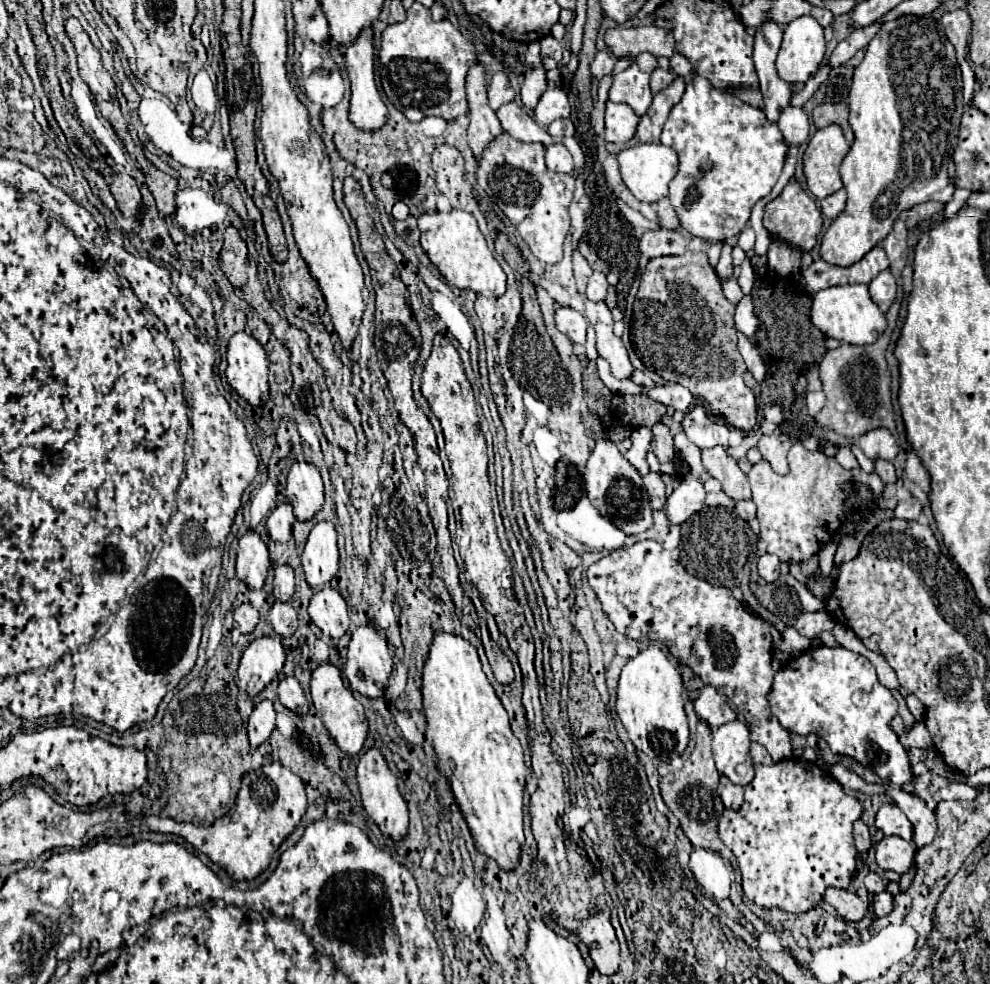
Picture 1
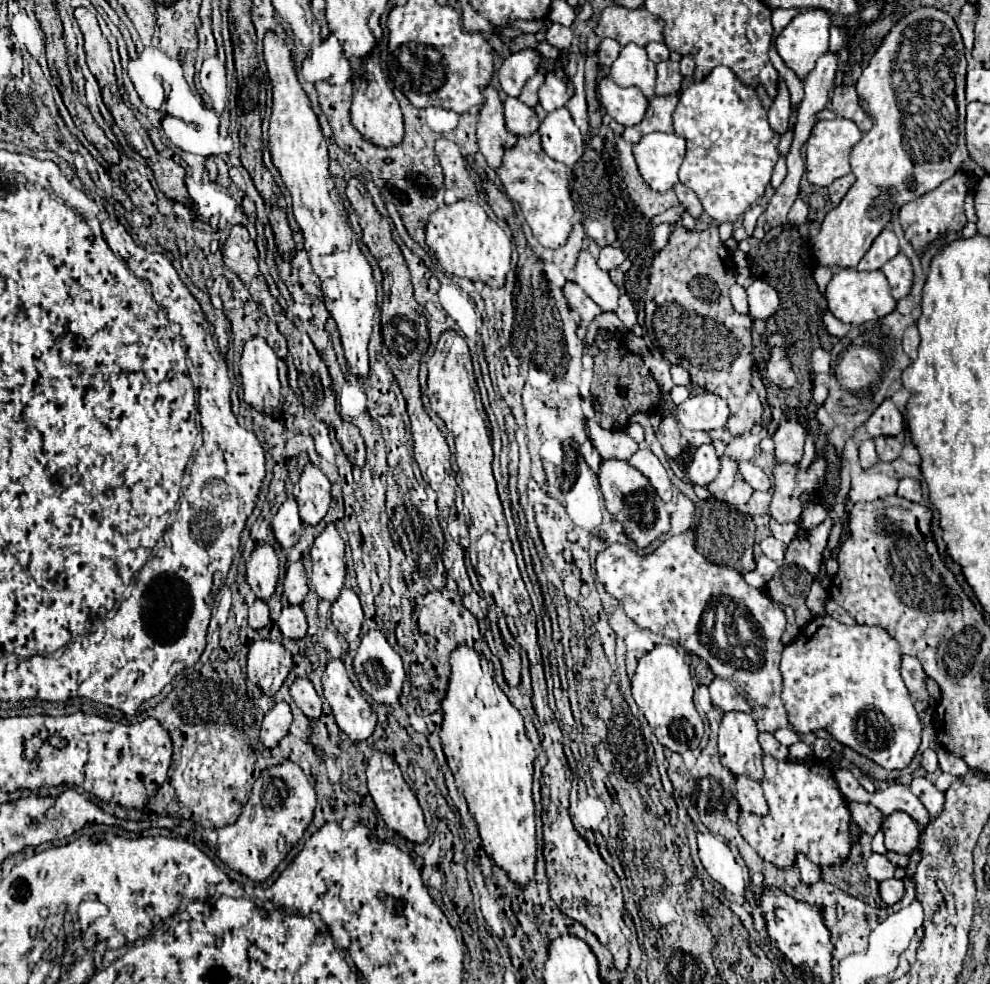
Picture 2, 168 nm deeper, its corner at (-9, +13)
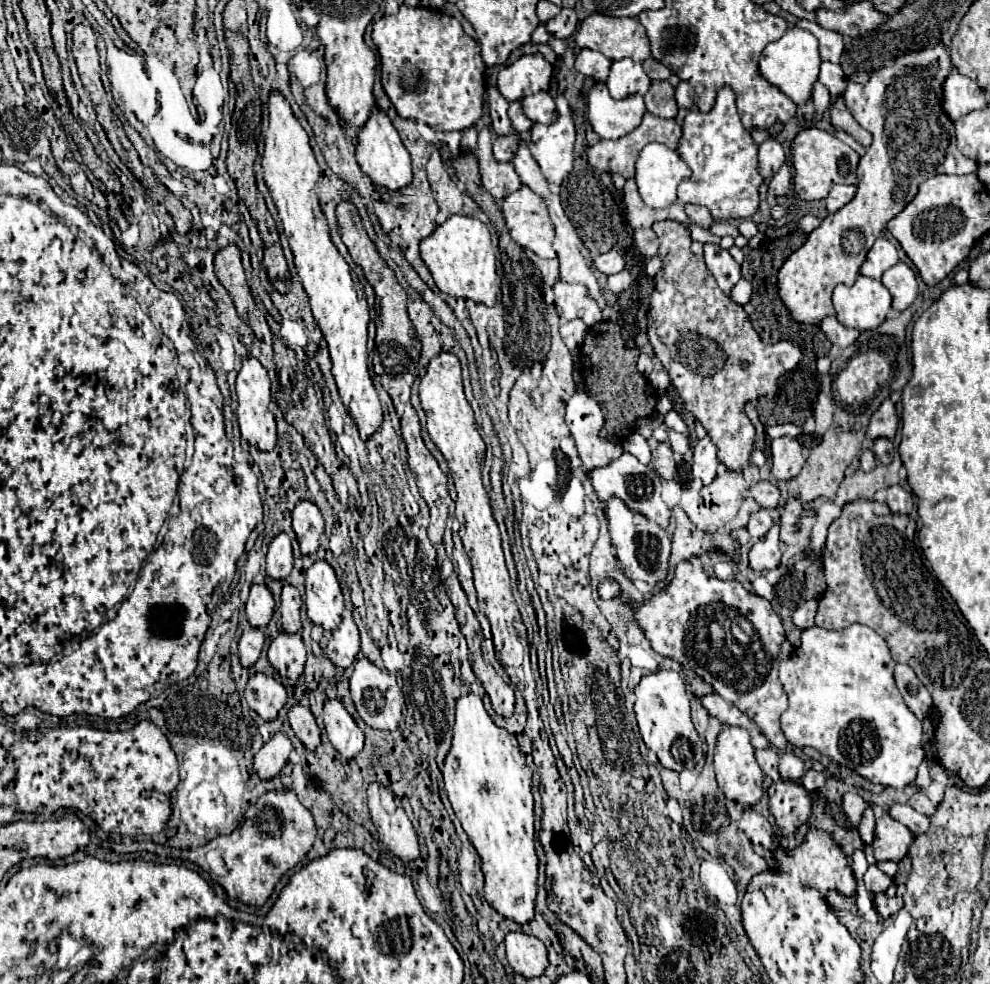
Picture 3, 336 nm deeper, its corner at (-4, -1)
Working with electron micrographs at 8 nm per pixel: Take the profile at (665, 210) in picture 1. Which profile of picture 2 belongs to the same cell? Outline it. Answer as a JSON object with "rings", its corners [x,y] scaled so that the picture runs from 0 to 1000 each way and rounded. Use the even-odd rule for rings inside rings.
{"rings":[[[684,186],[684,188],[682,188],[682,196],[684,196],[684,202],[688,204],[688,208],[690,208],[702,223],[706,223],[706,218],[710,216],[710,208],[708,208],[708,204],[704,202],[704,198],[702,198],[698,192],[694,192],[690,186]]]}

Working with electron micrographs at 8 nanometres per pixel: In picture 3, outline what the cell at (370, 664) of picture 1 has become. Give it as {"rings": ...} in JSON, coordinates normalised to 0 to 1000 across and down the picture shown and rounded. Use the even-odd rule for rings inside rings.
{"rings":[[[362,670],[354,688],[354,706],[360,716],[362,727],[368,731],[370,737],[384,741],[384,743],[396,743],[402,739],[404,729],[406,729],[406,716],[408,716],[408,706],[400,694],[400,690],[380,678],[372,670]]]}

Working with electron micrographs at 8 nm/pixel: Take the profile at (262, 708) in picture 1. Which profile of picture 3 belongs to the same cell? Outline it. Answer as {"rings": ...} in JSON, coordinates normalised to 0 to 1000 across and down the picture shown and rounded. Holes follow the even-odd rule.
{"rings":[[[281,743],[265,757],[265,761],[257,769],[257,784],[265,792],[275,792],[283,786],[283,782],[289,777],[291,767],[295,763],[295,755],[289,749],[289,745]]]}

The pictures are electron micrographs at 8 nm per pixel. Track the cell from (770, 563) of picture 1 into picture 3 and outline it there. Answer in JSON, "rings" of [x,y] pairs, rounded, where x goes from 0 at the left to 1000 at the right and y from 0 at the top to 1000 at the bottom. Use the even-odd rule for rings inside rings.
{"rings":[[[788,527],[782,529],[776,544],[764,552],[758,558],[758,576],[762,580],[782,578],[788,574],[788,558],[786,558],[786,540],[788,540]]]}

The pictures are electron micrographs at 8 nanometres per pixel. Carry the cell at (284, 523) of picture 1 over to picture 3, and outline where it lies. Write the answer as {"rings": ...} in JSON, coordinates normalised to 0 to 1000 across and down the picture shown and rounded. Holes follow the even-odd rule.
{"rings":[[[281,542],[269,562],[269,582],[275,588],[289,588],[295,580],[295,548],[291,542]]]}

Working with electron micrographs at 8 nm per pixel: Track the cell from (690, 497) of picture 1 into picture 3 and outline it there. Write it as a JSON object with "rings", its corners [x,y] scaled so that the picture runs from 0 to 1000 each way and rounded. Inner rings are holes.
{"rings":[[[713,442],[701,452],[701,468],[699,468],[699,487],[707,487],[711,493],[717,493],[723,487],[723,454]]]}

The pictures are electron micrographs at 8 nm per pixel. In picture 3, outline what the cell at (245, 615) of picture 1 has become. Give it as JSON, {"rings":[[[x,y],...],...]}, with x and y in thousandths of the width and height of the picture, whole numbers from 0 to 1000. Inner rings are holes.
{"rings":[[[248,637],[242,651],[240,651],[240,666],[242,666],[242,674],[246,678],[253,678],[261,672],[263,662],[267,655],[267,641],[261,637]]]}

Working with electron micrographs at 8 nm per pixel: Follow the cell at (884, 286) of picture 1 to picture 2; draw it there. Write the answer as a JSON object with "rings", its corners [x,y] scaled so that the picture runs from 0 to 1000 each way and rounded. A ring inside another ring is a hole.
{"rings":[[[906,257],[900,265],[896,265],[890,275],[898,284],[900,298],[906,306],[918,300],[922,292],[922,271],[920,271],[920,265],[912,257]]]}

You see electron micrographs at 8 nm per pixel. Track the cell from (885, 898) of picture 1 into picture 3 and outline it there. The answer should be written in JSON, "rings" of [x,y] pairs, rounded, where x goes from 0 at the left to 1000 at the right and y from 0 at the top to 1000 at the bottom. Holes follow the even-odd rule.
{"rings":[[[887,908],[887,910],[883,912],[883,920],[885,920],[887,928],[895,934],[895,932],[907,928],[913,918],[911,918],[911,912],[907,912],[907,910],[905,910],[905,912],[895,912],[893,908]]]}

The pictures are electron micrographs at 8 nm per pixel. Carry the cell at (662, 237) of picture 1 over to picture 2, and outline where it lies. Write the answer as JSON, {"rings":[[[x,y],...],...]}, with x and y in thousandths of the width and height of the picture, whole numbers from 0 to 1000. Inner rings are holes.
{"rings":[[[674,227],[660,230],[658,250],[661,251],[662,255],[666,256],[674,249],[674,243],[676,243],[678,235],[680,235],[680,229],[674,229]]]}

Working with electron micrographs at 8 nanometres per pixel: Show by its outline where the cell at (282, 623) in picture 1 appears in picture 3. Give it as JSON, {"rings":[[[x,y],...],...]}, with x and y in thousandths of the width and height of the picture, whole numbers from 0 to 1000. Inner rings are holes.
{"rings":[[[285,641],[273,653],[271,670],[283,686],[293,688],[293,690],[301,690],[301,686],[307,680],[307,672],[309,672],[309,660],[307,660],[303,643]]]}

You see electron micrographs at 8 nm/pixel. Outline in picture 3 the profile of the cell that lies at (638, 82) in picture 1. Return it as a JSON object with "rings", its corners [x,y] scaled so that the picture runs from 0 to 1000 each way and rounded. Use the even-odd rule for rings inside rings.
{"rings":[[[624,60],[618,64],[612,88],[620,101],[630,101],[636,97],[653,97],[657,80],[648,70],[648,64],[638,60]]]}

